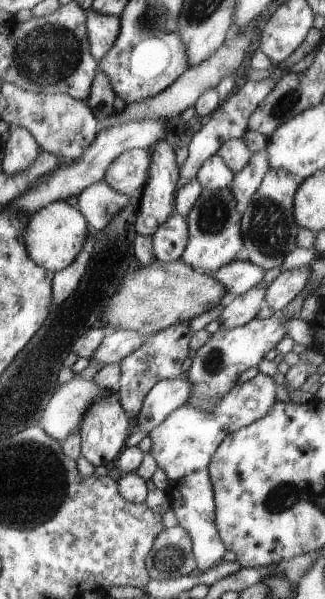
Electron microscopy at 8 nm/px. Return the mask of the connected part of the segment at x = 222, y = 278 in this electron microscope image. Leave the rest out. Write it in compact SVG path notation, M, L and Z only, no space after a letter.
M234 259L226 265L222 265L216 271L206 273L212 279L216 279L229 298L236 297L258 285L264 276L264 269L254 265L250 261Z

